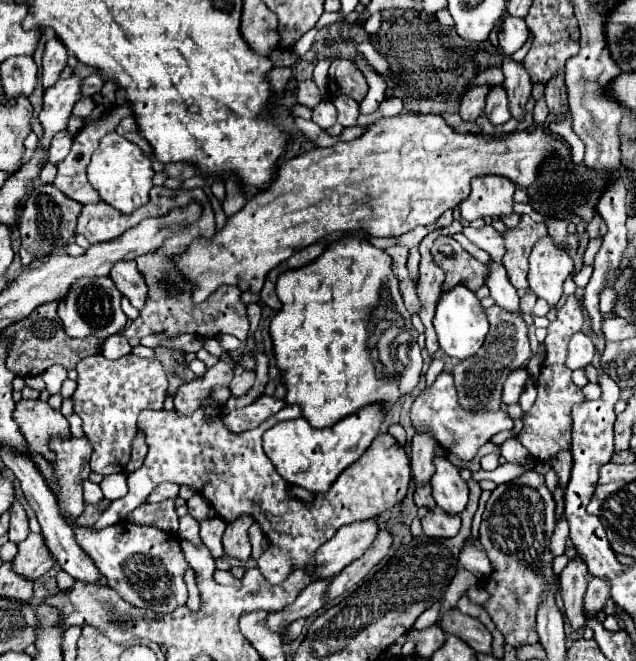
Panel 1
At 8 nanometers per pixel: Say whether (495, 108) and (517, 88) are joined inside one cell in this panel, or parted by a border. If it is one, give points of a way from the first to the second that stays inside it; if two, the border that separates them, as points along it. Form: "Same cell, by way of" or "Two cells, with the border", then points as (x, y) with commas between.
Two cells, with the border (503, 84), (505, 88), (505, 93), (507, 93), (509, 98), (509, 109), (511, 109), (513, 117)

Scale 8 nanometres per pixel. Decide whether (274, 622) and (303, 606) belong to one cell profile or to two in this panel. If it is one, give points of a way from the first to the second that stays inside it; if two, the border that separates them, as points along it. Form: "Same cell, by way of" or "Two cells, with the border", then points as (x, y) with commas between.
Same cell, by way of (288, 614)

